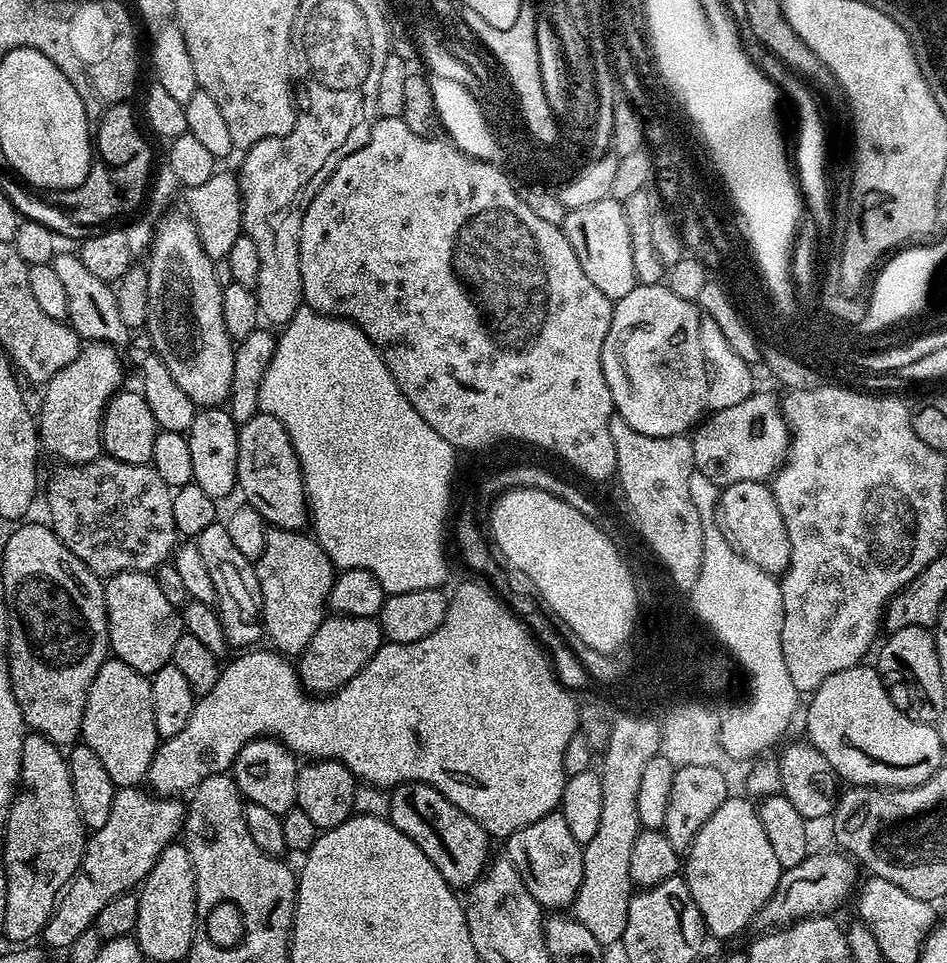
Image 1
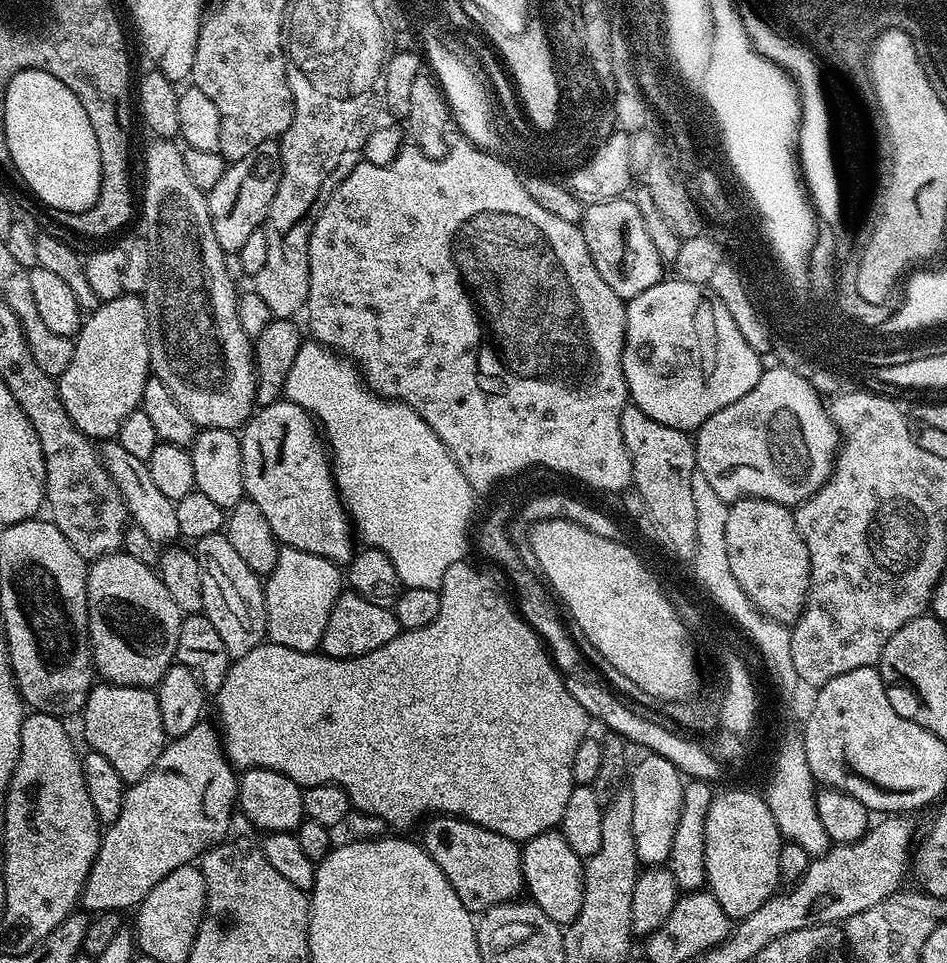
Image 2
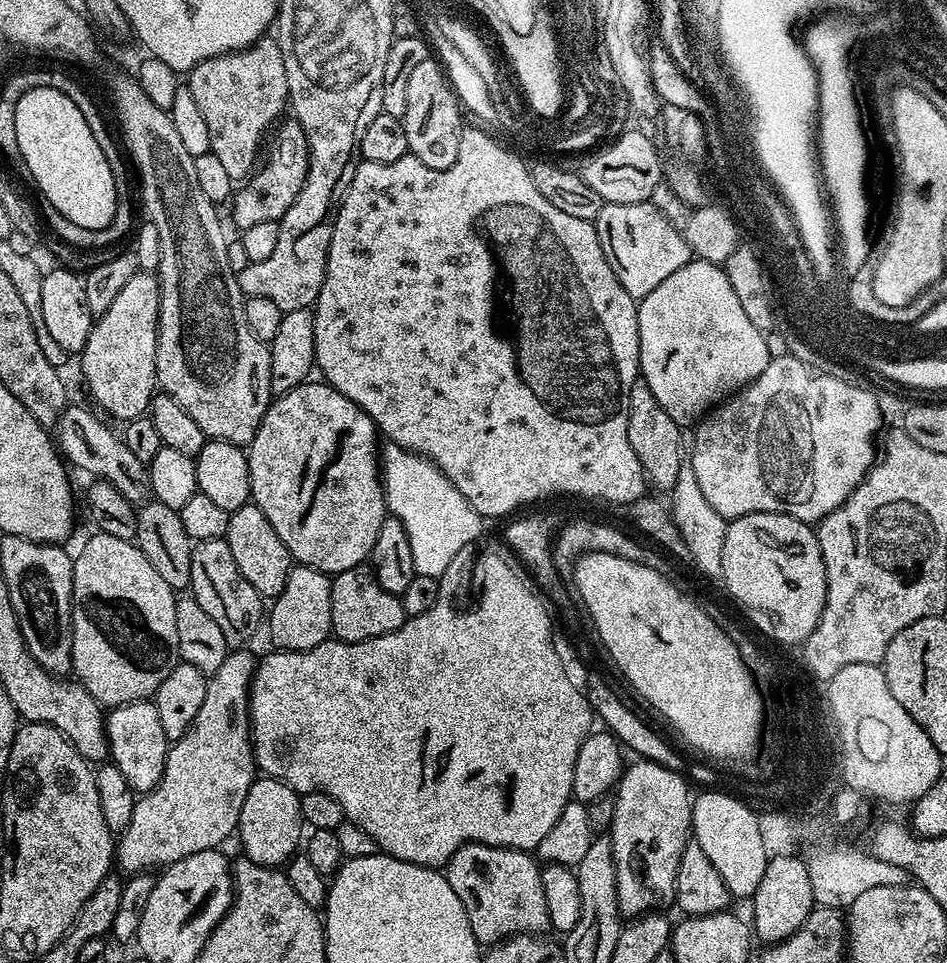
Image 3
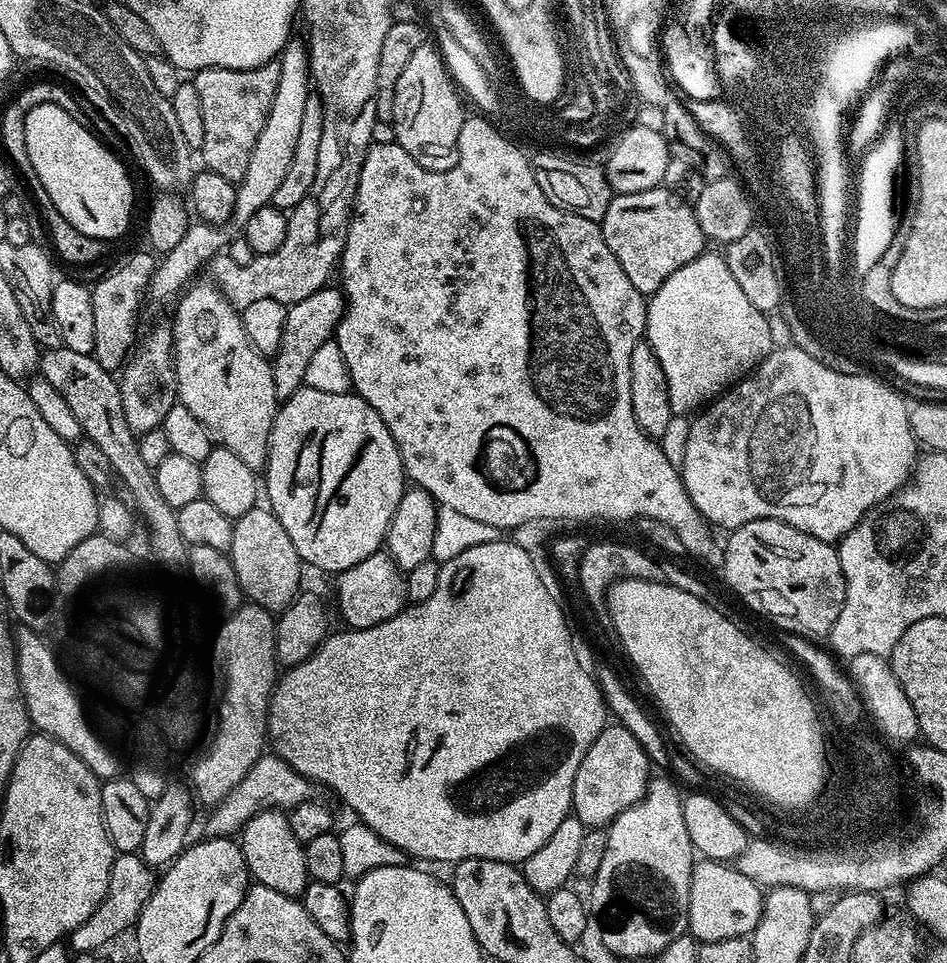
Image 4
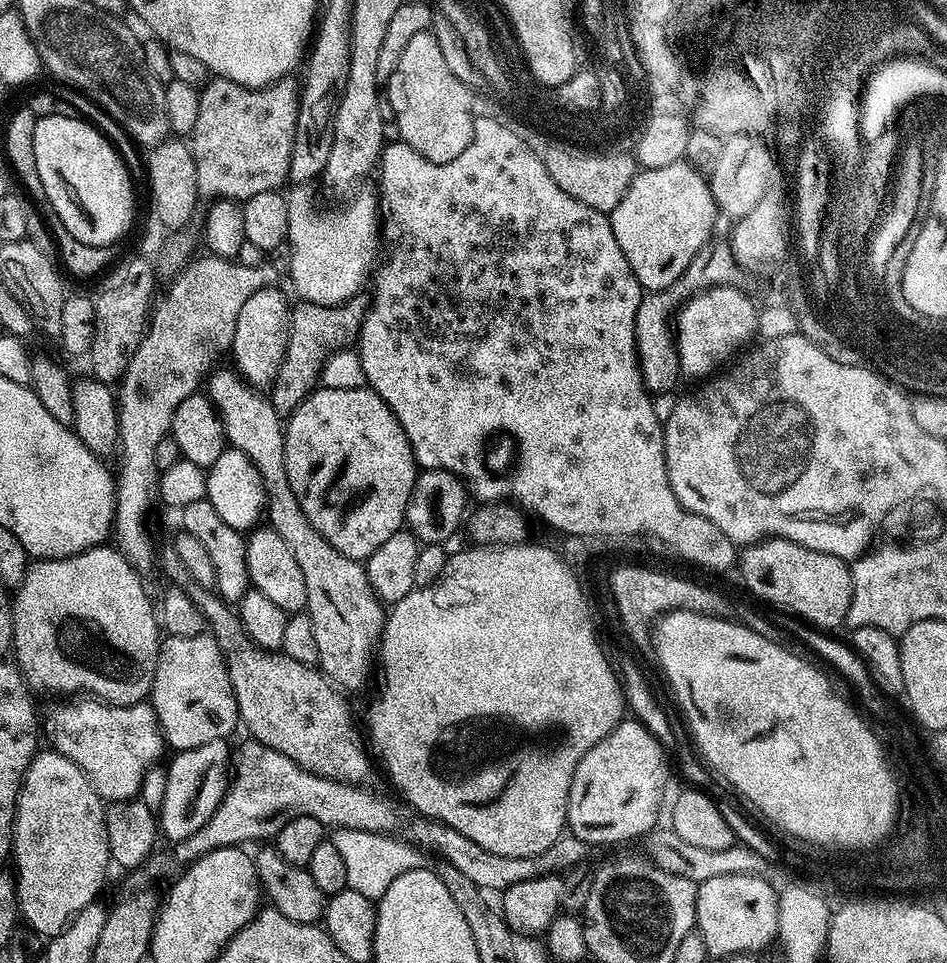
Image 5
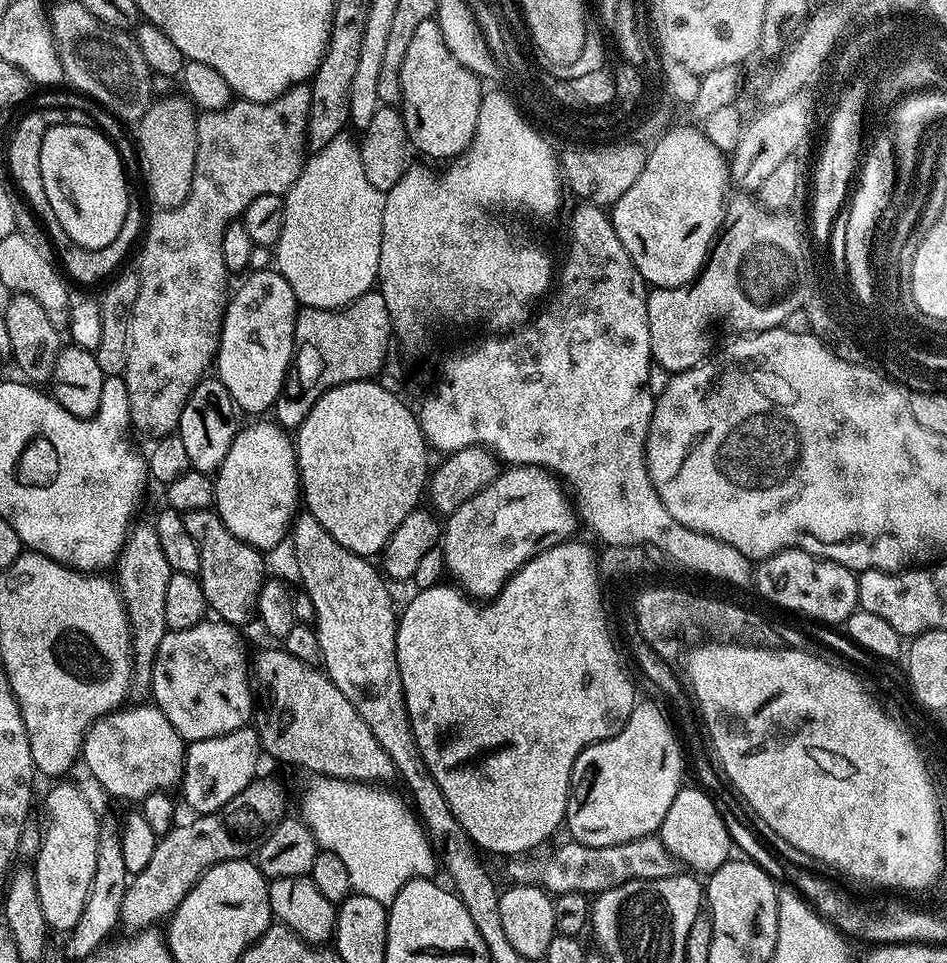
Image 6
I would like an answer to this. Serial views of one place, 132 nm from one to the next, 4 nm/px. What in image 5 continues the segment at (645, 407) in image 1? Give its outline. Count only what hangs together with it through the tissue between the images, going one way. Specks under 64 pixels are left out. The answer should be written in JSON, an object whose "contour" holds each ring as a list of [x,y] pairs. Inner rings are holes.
{"contour":[[[736,286],[706,288],[691,297],[679,309],[674,320],[676,353],[680,356],[681,373],[685,377],[704,376],[700,378],[708,378],[717,371],[715,368],[719,364],[727,365],[729,363],[727,360],[732,355],[735,357],[745,347],[743,344],[751,336],[757,335],[757,311],[757,305],[752,305],[748,301],[747,294],[739,292]]]}

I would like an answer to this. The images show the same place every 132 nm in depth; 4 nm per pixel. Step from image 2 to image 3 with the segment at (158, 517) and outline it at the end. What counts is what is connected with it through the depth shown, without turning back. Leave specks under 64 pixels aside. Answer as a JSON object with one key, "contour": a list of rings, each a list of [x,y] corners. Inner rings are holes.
{"contour":[[[72,402],[64,409],[54,429],[54,438],[58,443],[59,451],[73,469],[81,468],[82,471],[89,472],[89,477],[110,481],[118,490],[118,494],[122,494],[128,500],[147,501],[144,499],[149,499],[152,490],[148,481],[147,467],[142,462],[138,462],[138,458],[134,458],[134,454],[125,446],[123,439],[117,433],[115,436],[99,420],[101,417],[91,407],[88,408]]]}

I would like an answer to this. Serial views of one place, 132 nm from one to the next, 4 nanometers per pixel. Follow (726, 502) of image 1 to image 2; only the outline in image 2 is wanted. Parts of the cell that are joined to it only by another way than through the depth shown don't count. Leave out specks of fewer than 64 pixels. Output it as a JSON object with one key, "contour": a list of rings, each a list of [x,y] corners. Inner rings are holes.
{"contour":[[[769,500],[731,501],[726,518],[726,558],[730,562],[730,570],[734,570],[734,578],[738,578],[738,586],[746,590],[750,602],[763,616],[769,616],[779,624],[791,626],[796,623],[808,600],[810,554],[806,550],[806,542],[802,542],[802,534],[798,534],[791,507]]]}

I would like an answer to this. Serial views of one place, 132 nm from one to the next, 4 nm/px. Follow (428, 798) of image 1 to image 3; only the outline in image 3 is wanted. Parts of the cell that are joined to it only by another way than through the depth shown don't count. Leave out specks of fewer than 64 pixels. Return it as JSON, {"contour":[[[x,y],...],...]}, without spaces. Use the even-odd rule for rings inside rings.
{"contour":[[[464,844],[451,856],[446,875],[466,910],[470,930],[480,945],[495,946],[513,936],[549,931],[550,910],[546,910],[546,890],[542,890],[540,869],[535,855],[518,848]]]}

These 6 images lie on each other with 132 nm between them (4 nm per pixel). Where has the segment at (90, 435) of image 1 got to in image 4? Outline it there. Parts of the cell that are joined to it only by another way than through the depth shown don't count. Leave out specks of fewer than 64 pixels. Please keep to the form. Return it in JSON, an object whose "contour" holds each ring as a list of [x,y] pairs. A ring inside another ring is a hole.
{"contour":[[[289,39],[279,54],[278,90],[274,90],[274,102],[270,102],[270,114],[266,114],[266,126],[262,126],[262,134],[258,134],[258,142],[254,142],[254,150],[250,152],[246,174],[236,184],[234,214],[230,214],[228,223],[223,226],[203,222],[189,223],[182,242],[178,242],[174,250],[159,257],[152,281],[148,284],[149,301],[171,301],[197,275],[195,272],[203,264],[205,267],[214,257],[221,255],[228,243],[237,234],[243,233],[246,222],[250,222],[255,211],[272,204],[278,186],[282,186],[282,181],[290,171],[290,162],[294,162],[294,150],[298,147],[298,133],[302,130],[302,117],[306,111],[306,98],[314,92],[312,72],[308,68],[308,49],[303,39],[296,39]]]}

